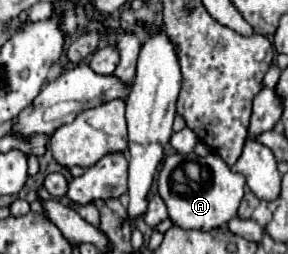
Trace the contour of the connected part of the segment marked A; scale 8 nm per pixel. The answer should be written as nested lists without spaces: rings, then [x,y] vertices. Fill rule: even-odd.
[[[172,154],[164,160],[162,170],[158,174],[158,194],[162,196],[162,200],[168,206],[168,214],[170,220],[180,226],[180,228],[194,228],[194,230],[214,230],[224,226],[230,218],[236,216],[236,210],[242,202],[244,196],[244,186],[246,180],[242,174],[232,172],[226,162],[218,156],[218,154],[208,154],[208,156],[196,156],[196,154]]]

